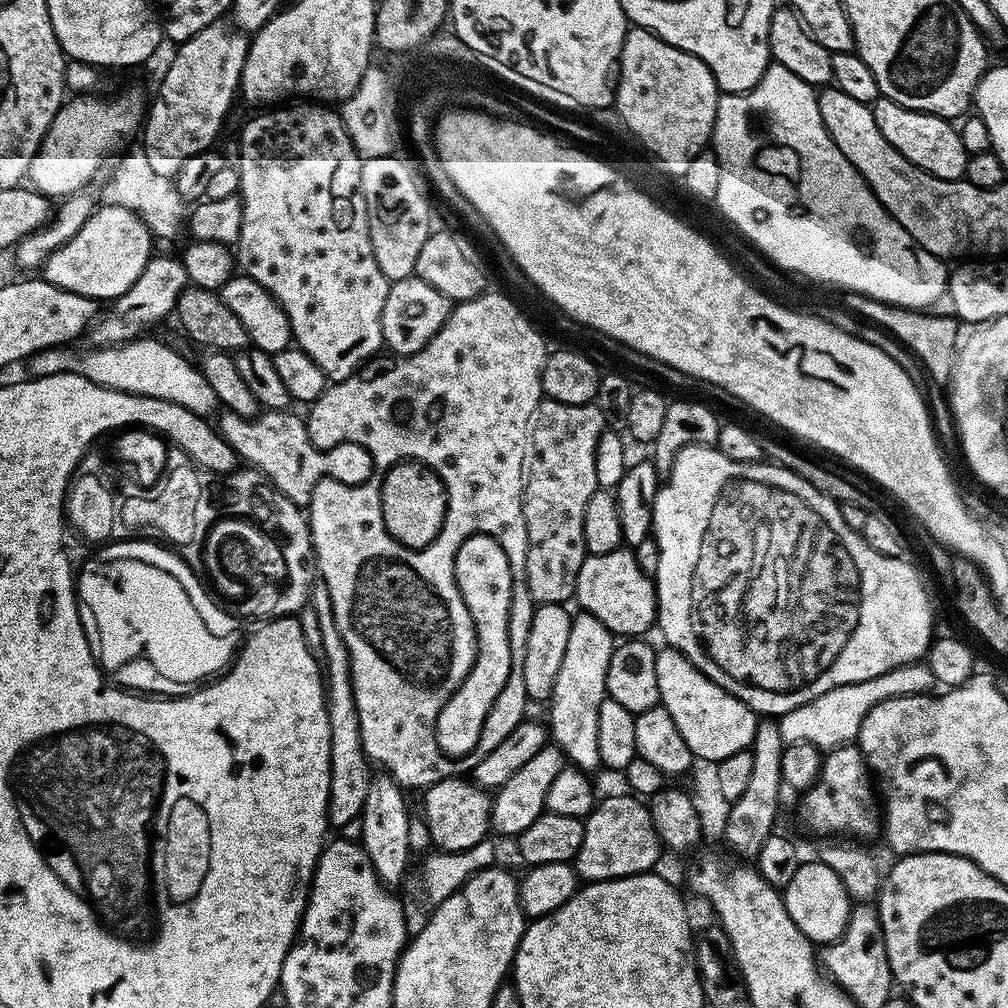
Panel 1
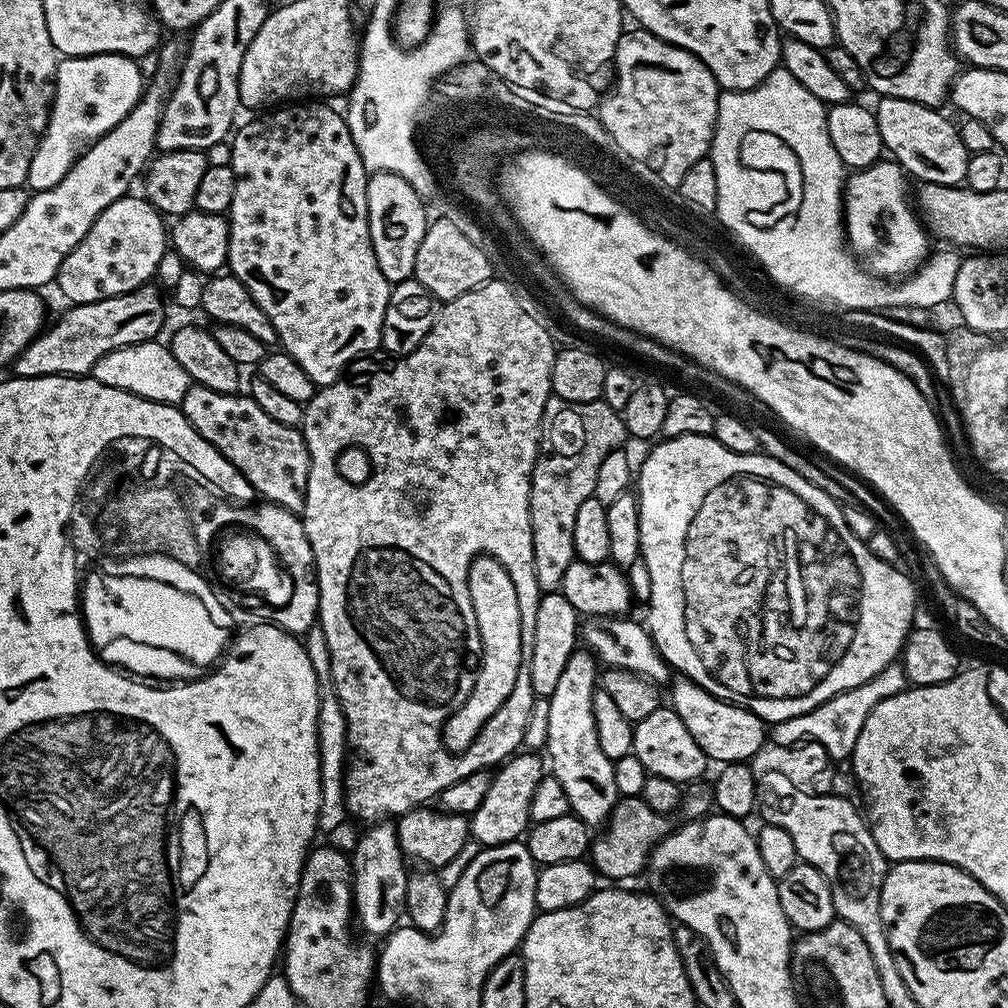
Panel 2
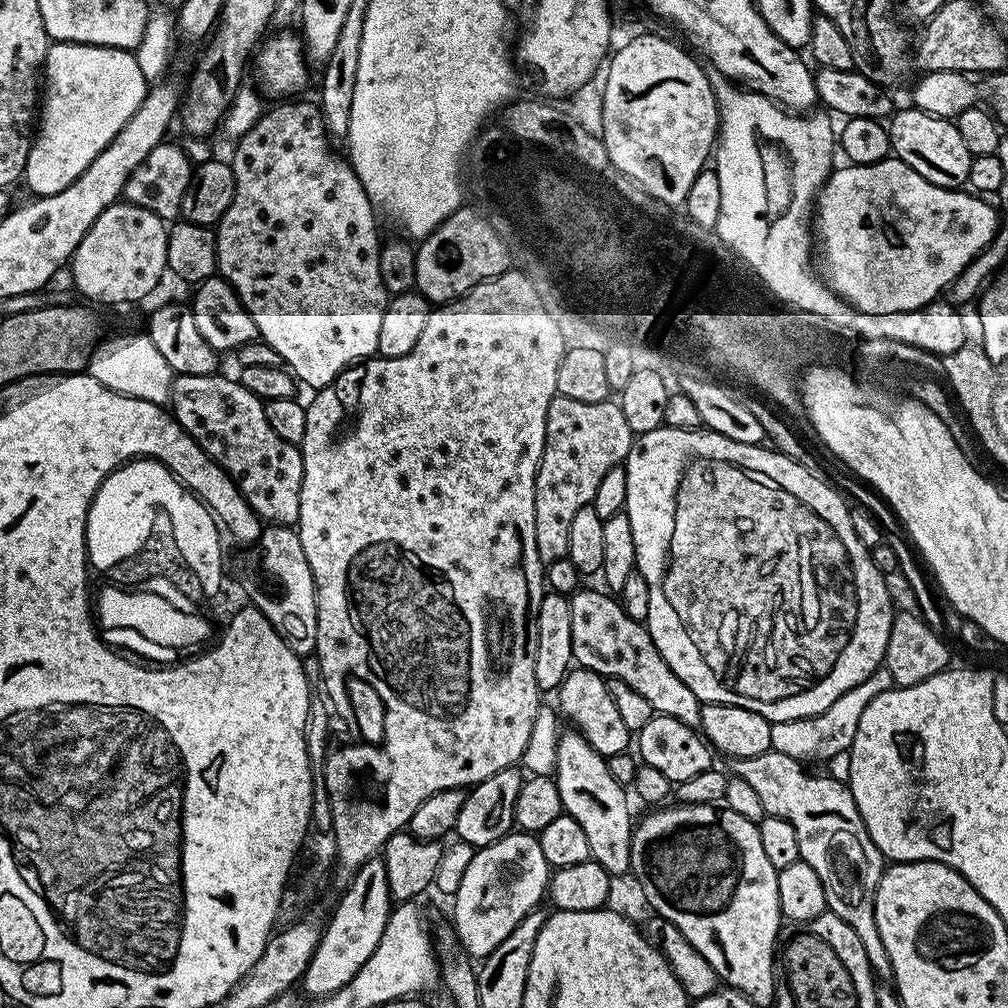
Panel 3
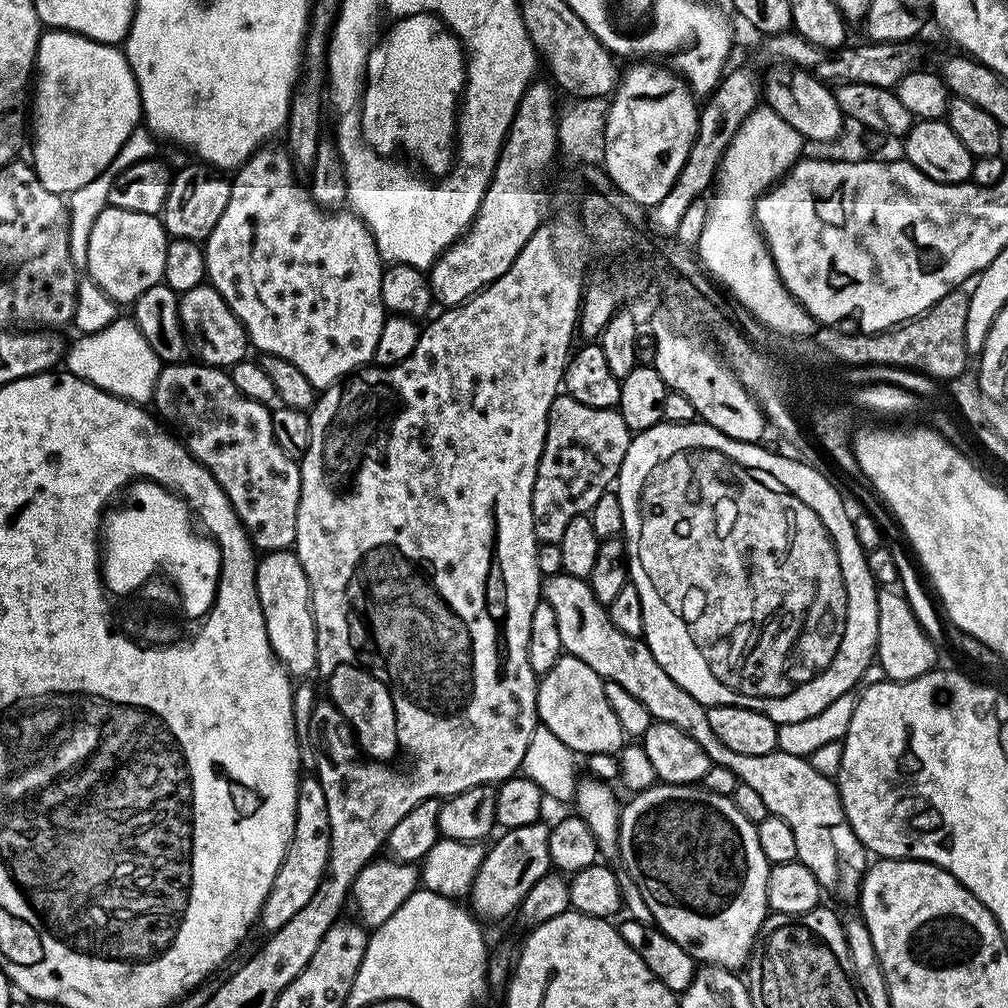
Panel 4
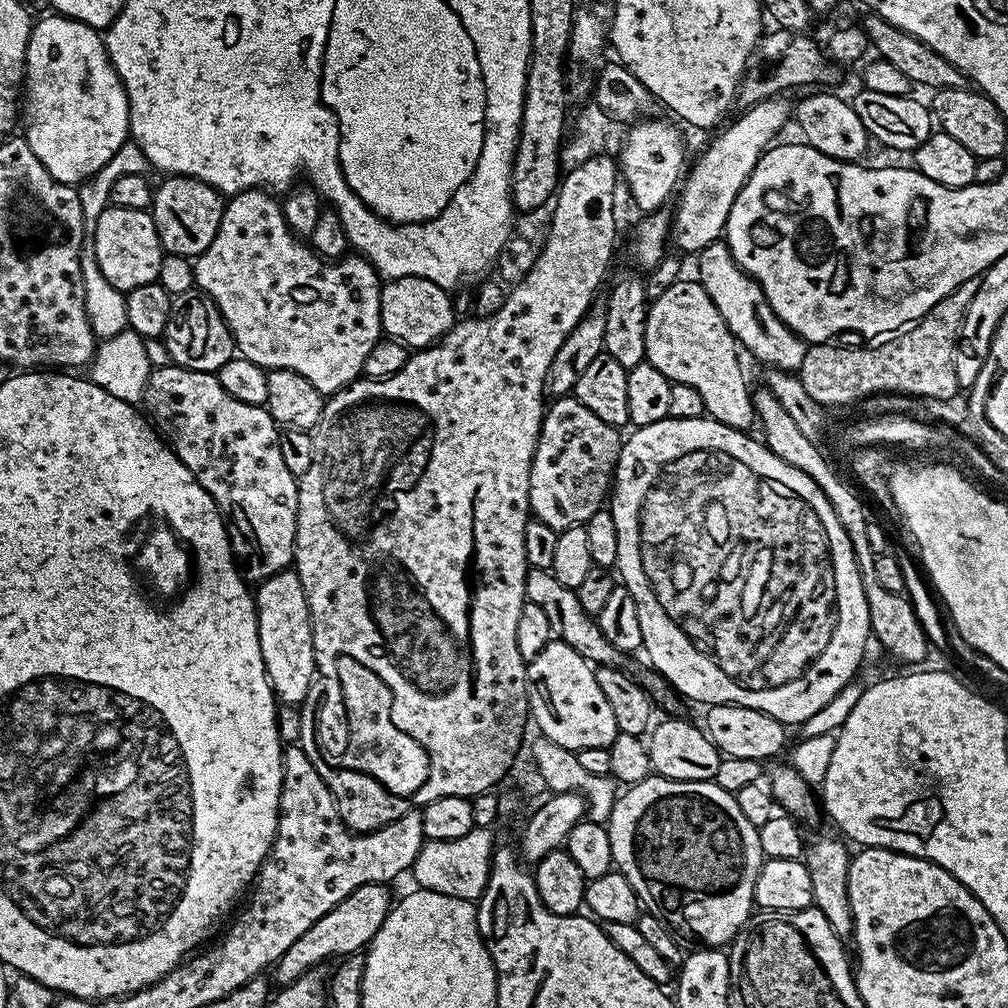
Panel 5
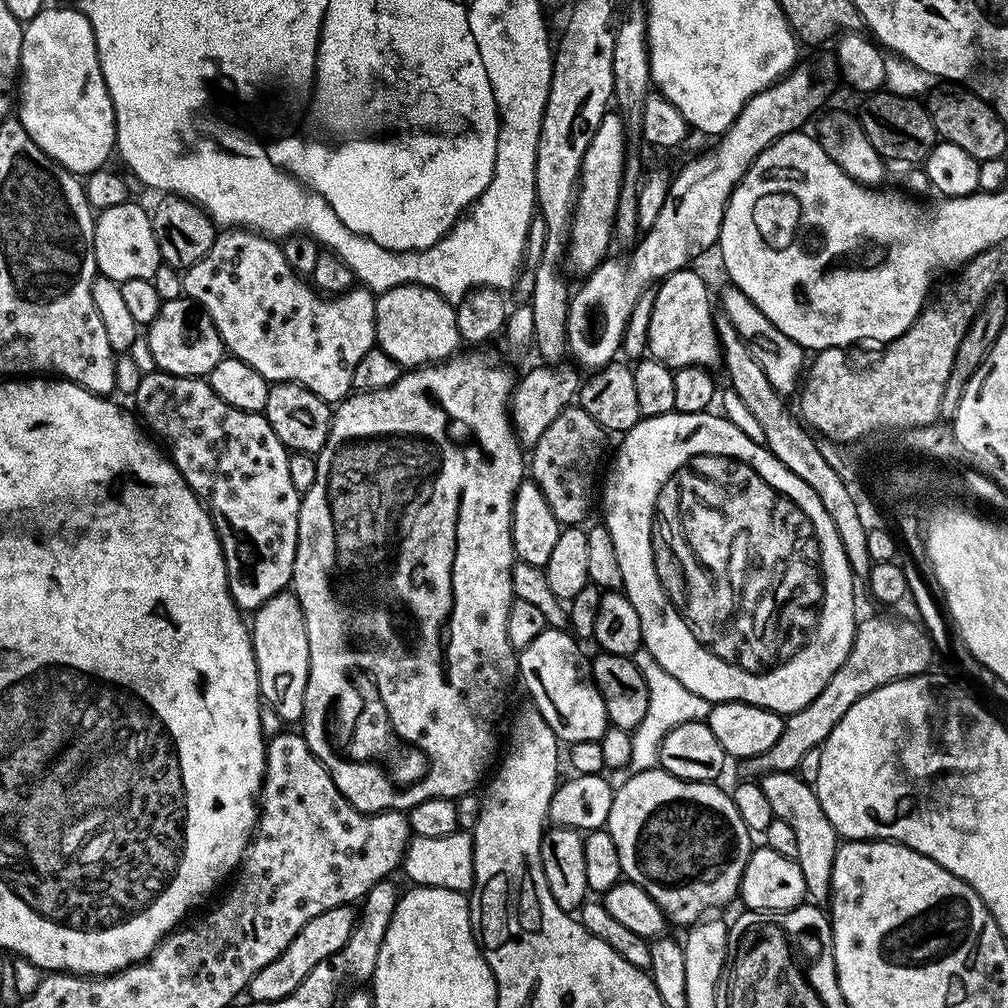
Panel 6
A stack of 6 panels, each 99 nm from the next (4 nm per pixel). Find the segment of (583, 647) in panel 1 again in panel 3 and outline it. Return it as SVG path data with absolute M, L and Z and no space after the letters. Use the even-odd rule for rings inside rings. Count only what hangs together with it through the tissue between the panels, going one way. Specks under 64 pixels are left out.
M566 730L559 733L554 779L562 798L564 812L582 826L586 842L590 842L590 857L597 860L609 876L628 876L632 867L632 829L634 816L628 809L625 785L614 782L605 756L598 754L582 733Z

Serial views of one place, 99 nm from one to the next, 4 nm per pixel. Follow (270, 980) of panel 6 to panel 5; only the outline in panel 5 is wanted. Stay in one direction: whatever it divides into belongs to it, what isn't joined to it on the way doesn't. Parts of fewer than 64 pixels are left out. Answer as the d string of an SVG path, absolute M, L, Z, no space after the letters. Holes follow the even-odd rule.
M387 884L358 886L358 890L342 898L342 902L334 906L334 910L322 914L322 918L318 918L318 922L314 922L314 926L310 926L310 930L306 930L306 934L302 934L302 938L298 938L294 946L290 946L290 950L286 950L286 954L282 954L282 958L276 961L274 973L276 972L277 985L293 984L299 976L313 971L331 956L343 958L367 949L374 934L378 934L382 922L386 922L388 911L392 909L394 896L388 891L390 888Z

